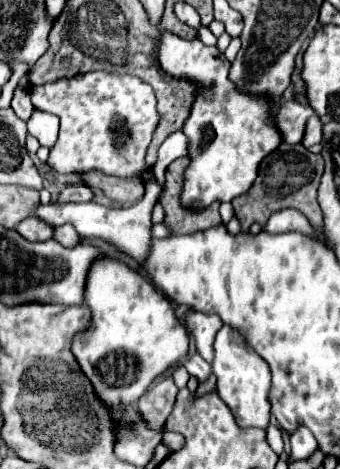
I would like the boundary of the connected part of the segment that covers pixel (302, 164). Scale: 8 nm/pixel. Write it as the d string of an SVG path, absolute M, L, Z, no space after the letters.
M302 144L294 146L280 146L272 154L266 156L266 160L260 164L260 172L248 194L233 200L233 209L238 220L241 222L243 232L248 232L250 224L258 222L260 226L266 226L268 218L282 210L282 208L296 208L300 210L314 226L322 224L322 212L316 200L316 192L320 186L320 176L324 172L322 156L316 156L308 152Z

